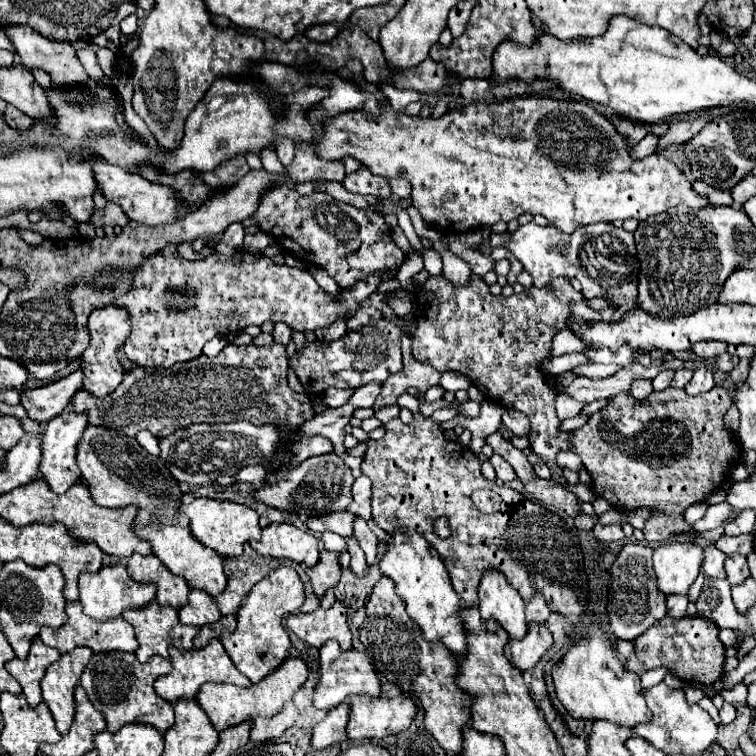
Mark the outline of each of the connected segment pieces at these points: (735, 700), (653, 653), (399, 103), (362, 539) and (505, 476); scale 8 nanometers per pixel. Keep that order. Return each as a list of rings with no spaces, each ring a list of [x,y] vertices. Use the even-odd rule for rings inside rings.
[[[740,682],[733,688],[733,690],[724,690],[720,694],[725,702],[734,706],[738,706],[739,704],[746,705],[747,690],[748,687],[743,682]]]
[[[665,616],[659,624],[651,626],[639,638],[635,638],[635,652],[623,662],[627,672],[643,674],[653,668],[667,668],[673,676],[681,678],[683,682],[697,684],[697,686],[711,686],[723,676],[723,662],[725,662],[725,646],[719,640],[719,628],[711,624],[711,620],[703,620],[701,616],[685,616],[685,618],[671,618]]]
[[[389,80],[389,82],[379,82],[379,86],[381,86],[383,94],[387,94],[391,106],[393,106],[395,110],[403,110],[407,104],[419,100],[419,92],[415,92],[415,90],[401,90],[401,88],[393,86],[391,80]]]
[[[359,516],[355,518],[355,538],[357,538],[361,550],[365,552],[367,564],[371,566],[371,564],[377,560],[377,544],[379,544],[379,540],[377,540],[377,536],[369,530],[367,522],[365,522],[363,518],[359,518]]]
[[[493,454],[489,462],[495,468],[495,474],[503,484],[509,484],[511,480],[515,480],[515,472],[513,472],[511,464],[507,464],[507,460],[503,460],[499,454]]]

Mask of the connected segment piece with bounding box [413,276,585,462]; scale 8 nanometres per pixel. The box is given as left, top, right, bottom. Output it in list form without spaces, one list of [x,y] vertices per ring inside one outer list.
[[[475,276],[467,288],[455,288],[453,284],[447,284],[447,280],[429,278],[419,294],[419,316],[423,322],[417,320],[417,332],[413,334],[413,356],[415,360],[433,366],[439,372],[459,372],[471,380],[471,384],[487,398],[503,408],[513,408],[523,412],[531,422],[531,450],[547,460],[553,462],[557,452],[571,450],[571,434],[563,432],[559,428],[561,420],[555,414],[555,398],[559,390],[555,386],[547,386],[551,380],[547,374],[535,374],[537,362],[545,362],[551,356],[551,342],[553,336],[567,328],[567,322],[571,320],[571,302],[581,302],[585,298],[582,292],[576,291],[567,278],[555,278],[547,288],[527,288],[521,294],[513,294],[507,298],[503,296],[491,296],[487,284],[481,280],[481,276]]]

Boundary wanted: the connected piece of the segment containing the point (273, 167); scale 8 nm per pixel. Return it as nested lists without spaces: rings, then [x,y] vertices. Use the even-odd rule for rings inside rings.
[[[263,148],[263,150],[259,152],[259,158],[261,158],[263,168],[265,168],[267,172],[283,172],[283,164],[279,162],[279,158],[277,158],[277,154],[275,154],[273,148]]]

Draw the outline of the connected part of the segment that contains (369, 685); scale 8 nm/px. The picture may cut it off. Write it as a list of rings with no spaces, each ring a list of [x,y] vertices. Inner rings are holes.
[[[329,640],[325,646],[321,646],[321,680],[313,694],[313,704],[319,710],[331,710],[339,706],[347,696],[353,696],[353,694],[379,696],[379,692],[381,692],[379,678],[365,652],[357,652],[357,650],[343,652],[337,640]]]

